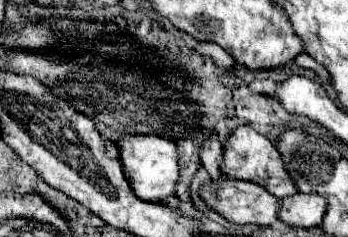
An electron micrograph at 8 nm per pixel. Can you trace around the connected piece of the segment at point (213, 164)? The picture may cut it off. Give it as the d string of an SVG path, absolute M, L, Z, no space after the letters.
M210 138L204 142L204 150L200 152L202 158L202 166L208 170L208 174L212 176L212 180L222 178L222 144L216 138Z

